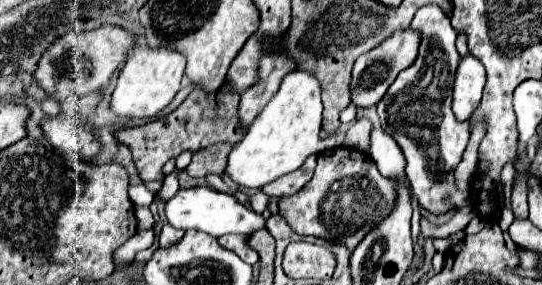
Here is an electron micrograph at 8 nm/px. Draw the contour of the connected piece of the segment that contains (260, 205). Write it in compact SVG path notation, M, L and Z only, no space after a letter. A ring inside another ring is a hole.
M262 190L256 192L256 194L252 194L252 208L254 208L256 212L262 214L262 212L268 208L268 204L270 204L270 196L264 194Z

